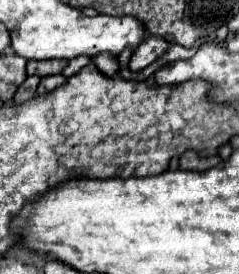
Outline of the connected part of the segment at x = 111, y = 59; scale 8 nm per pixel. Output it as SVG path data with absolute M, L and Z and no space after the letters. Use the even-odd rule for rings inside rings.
M103 52L103 54L99 54L99 56L93 56L93 62L95 62L95 66L97 66L101 72L105 72L107 76L111 76L111 74L115 74L115 72L119 70L117 56L107 54L107 52Z

